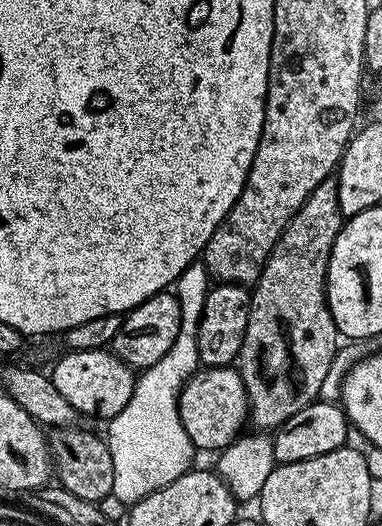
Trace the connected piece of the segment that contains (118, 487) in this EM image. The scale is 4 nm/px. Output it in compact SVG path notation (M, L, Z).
M203 263L191 264L176 279L174 294L182 310L182 322L174 346L136 376L130 402L107 421L106 439L110 458L114 458L112 495L129 506L176 481L193 467L193 446L180 417L180 392L184 383L201 367L198 350L199 322L210 289L210 277Z

